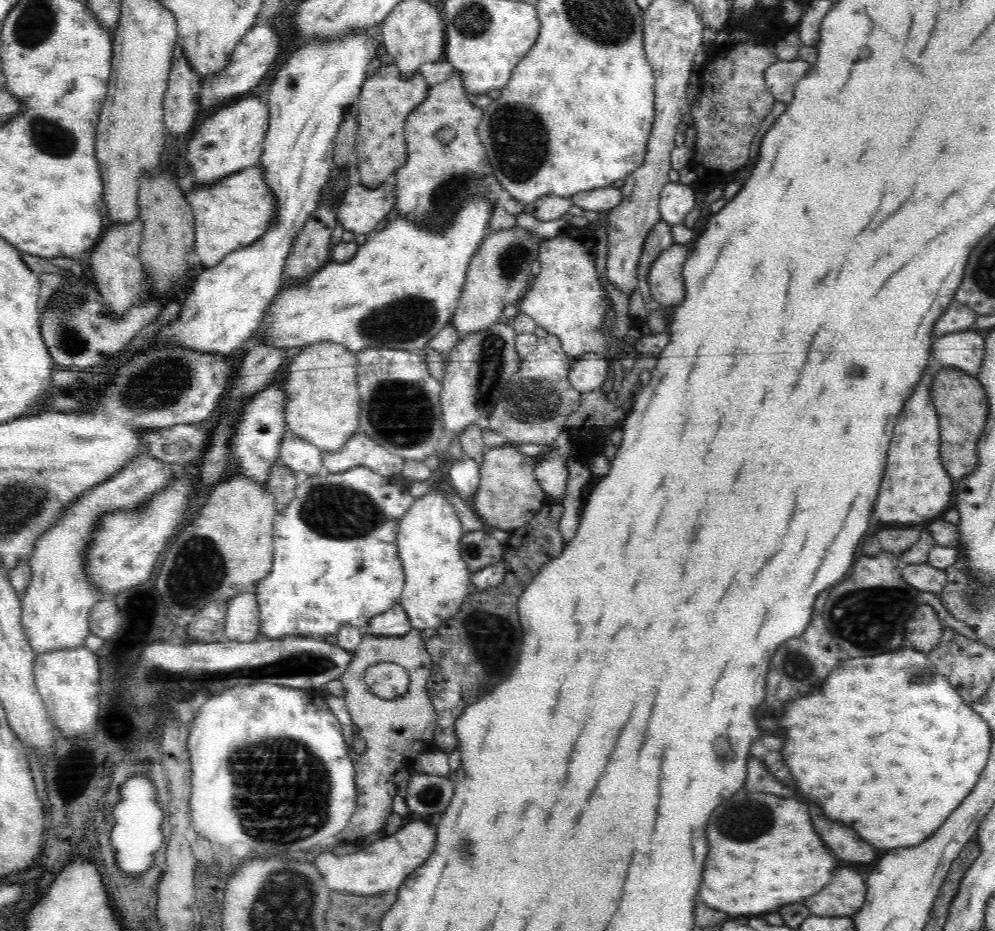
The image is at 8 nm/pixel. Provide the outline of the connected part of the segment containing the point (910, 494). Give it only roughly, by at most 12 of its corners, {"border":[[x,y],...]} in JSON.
{"border":[[934,372],[906,400],[874,514],[920,525],[954,502]]}

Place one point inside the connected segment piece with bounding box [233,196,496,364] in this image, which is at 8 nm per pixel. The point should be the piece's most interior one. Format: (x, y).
(402, 286)

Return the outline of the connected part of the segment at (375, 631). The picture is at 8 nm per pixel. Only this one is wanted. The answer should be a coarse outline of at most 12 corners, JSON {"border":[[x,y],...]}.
{"border":[[398,605],[374,616],[363,634],[400,636],[412,629]]}

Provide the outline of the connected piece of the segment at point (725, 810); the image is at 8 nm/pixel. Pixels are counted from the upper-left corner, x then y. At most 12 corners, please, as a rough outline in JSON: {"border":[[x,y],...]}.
{"border":[[740,790],[708,822],[700,900],[760,914],[838,860],[798,800]]}

